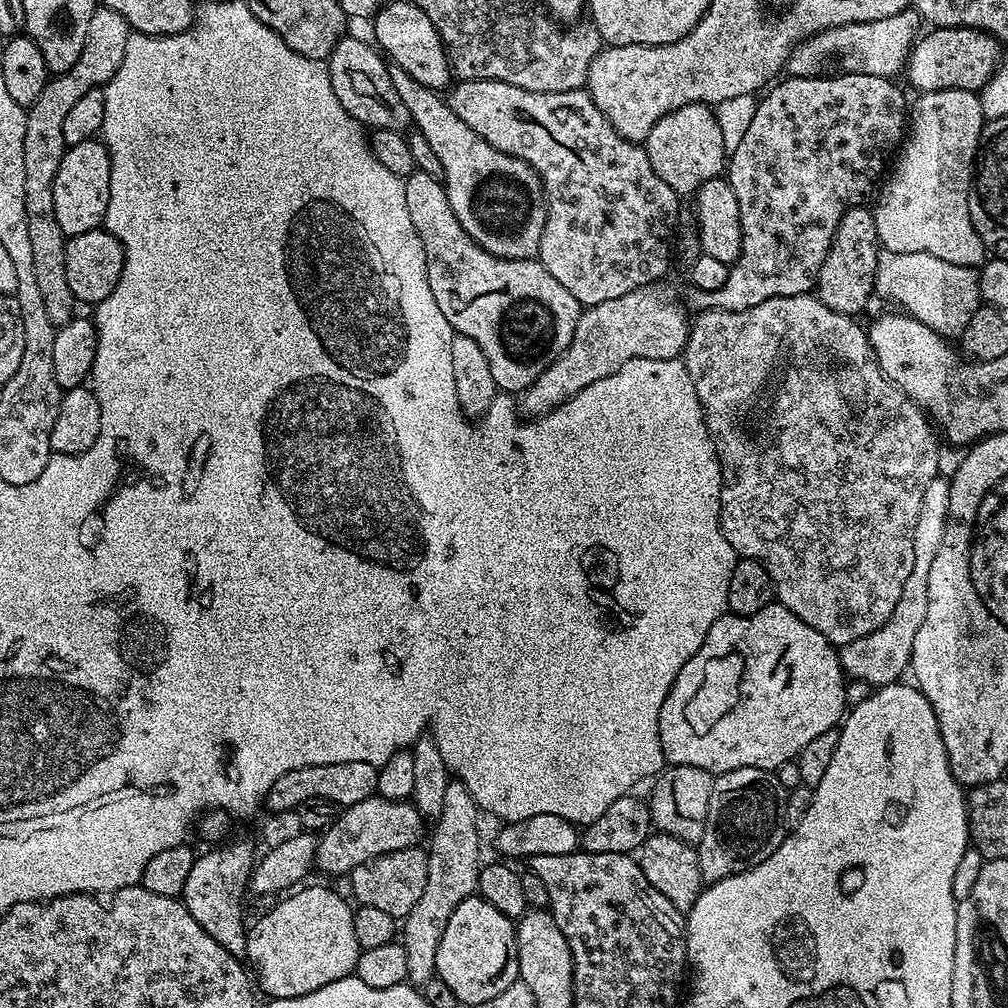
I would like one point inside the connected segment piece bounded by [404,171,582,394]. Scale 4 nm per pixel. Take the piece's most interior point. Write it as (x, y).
(516, 311)

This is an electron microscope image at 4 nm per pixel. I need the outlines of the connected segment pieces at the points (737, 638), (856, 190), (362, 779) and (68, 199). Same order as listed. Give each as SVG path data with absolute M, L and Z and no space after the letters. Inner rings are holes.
M779 602L767 604L765 608L749 616L725 614L718 622L714 622L714 626L710 626L702 646L693 654L690 662L682 666L678 678L672 684L672 689L668 691L668 697L660 711L660 745L664 751L664 759L669 765L698 766L713 774L739 768L775 770L780 764L799 756L802 746L809 744L813 738L818 738L818 734L826 734L826 730L837 727L843 721L846 715L844 684L846 685L846 677L840 665L837 645L830 643L818 630L814 630L814 626L806 626L802 618L786 610L783 604Z
M851 70L845 71L843 74L845 76L824 77L824 74L817 74L815 76L789 75L787 77L788 80L781 79L779 82L773 83L771 87L759 97L756 109L754 110L754 118L750 118L750 126L746 126L746 134L742 138L742 142L738 142L738 150L730 153L730 159L726 164L726 179L728 185L734 190L734 198L738 198L738 214L740 215L740 225L742 226L742 234L744 235L742 238L740 257L736 259L735 264L729 267L726 286L722 286L713 292L703 292L697 288L692 288L691 291L689 291L689 305L687 304L689 309L691 309L690 307L696 308L695 311L697 313L709 310L718 312L741 312L747 308L758 306L767 300L786 298L787 296L803 296L811 293L813 289L815 289L816 280L819 278L820 267L823 265L827 252L832 246L832 239L835 236L836 227L839 224L839 220L843 217L846 205L863 205L866 201L864 199L866 199L868 195L871 197L873 193L877 191L878 185L881 183L882 177L885 175L894 153L901 147L902 141L906 136L906 104L904 108L904 92L892 81L895 79L889 78L887 75L875 76L874 74L854 72Z
M338 762L322 766L305 766L298 770L290 770L282 774L282 778L275 780L268 791L266 804L273 812L290 812L302 802L310 802L310 798L322 798L341 809L346 809L375 796L377 782L377 765L370 762Z
M99 139L71 145L65 151L62 162L58 166L58 174L54 174L54 218L58 218L58 226L62 226L65 237L86 234L86 230L94 230L104 223L104 215L110 206L110 162L111 155Z

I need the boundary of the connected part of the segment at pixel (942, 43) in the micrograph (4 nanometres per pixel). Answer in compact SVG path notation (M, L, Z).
M934 28L930 31L913 45L908 56L906 73L915 91L925 93L958 89L976 92L983 89L1002 59L1001 41L974 28Z

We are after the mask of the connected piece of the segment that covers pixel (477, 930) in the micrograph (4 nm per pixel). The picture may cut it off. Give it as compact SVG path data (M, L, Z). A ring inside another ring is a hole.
M478 894L466 897L458 910L450 914L442 942L438 942L436 976L454 992L454 998L461 1005L491 1005L492 1000L506 990L506 986L520 979L513 921L494 910L494 906Z

